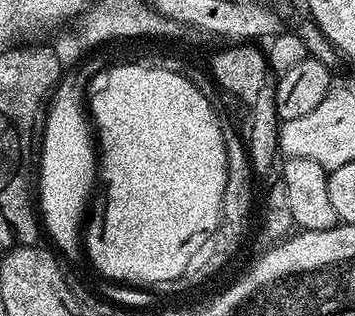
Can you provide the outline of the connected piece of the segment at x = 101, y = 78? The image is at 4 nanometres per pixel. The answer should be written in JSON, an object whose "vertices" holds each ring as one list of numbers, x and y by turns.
{"vertices":[[148,63,115,65,112,69,103,69,92,76,89,86,89,117,93,122,94,132,97,134,97,145,101,150,101,181,103,185,103,206,90,217,85,225,85,249,92,270,103,269,112,277,127,278,130,285,138,285,143,280,163,280,165,277,175,276,187,264,187,258,195,249,205,243,214,233,220,223,222,215,222,197,225,195,225,179,227,178,227,156,225,143,221,135,221,118,215,114,208,94,198,89,190,76,182,72,155,68]]}

